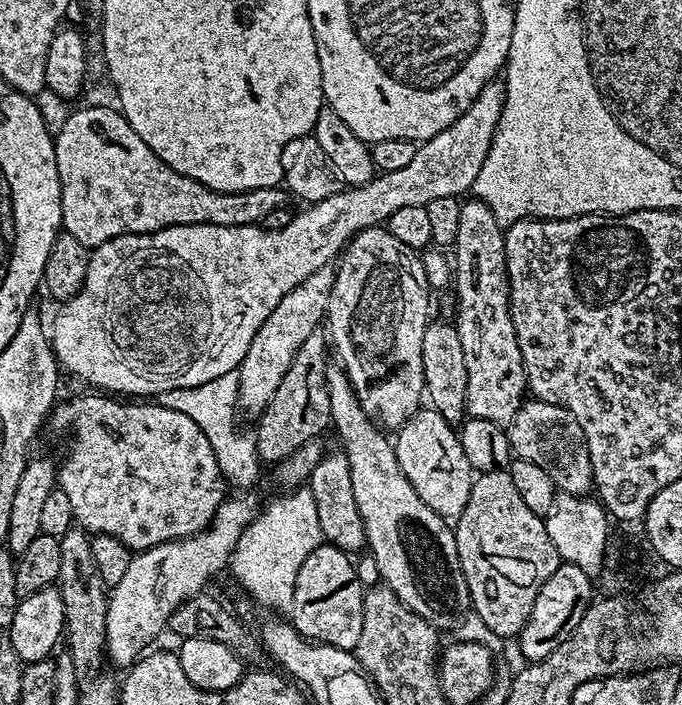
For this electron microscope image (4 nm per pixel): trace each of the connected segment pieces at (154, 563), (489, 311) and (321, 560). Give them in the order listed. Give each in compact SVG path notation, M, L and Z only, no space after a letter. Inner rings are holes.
M229 495L218 506L214 518L198 534L185 540L171 540L131 557L126 574L117 585L110 588L108 617L106 618L106 656L120 667L127 669L149 647L148 643L168 628L168 619L182 602L199 596L220 571L230 564L232 551L244 528L258 511L252 496Z
M468 199L460 205L458 238L454 245L454 325L462 342L469 378L466 382L465 406L469 417L507 426L526 399L528 379L508 301L505 229L486 202Z
M322 542L312 551L310 558L302 562L302 570L298 570L298 578L294 582L290 623L305 640L338 646L347 652L358 646L366 588L365 585L360 585L360 576L356 573L352 560L349 553L333 544Z

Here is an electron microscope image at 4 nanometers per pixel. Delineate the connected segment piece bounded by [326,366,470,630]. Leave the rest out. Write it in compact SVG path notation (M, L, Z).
M330 366L326 370L326 390L330 394L331 427L334 432L336 428L341 442L344 443L342 451L349 458L354 499L357 502L358 513L365 524L366 548L367 551L372 551L372 560L376 563L377 570L380 571L381 578L379 579L419 618L424 618L426 622L439 630L455 629L458 621L470 608L466 574L462 574L462 562L458 562L455 531L445 517L430 510L430 506L426 506L426 502L418 498L418 490L410 486L406 474L402 474L402 466L398 466L393 441L389 437L387 440L384 437L387 435L369 420L366 410L362 410L343 368Z

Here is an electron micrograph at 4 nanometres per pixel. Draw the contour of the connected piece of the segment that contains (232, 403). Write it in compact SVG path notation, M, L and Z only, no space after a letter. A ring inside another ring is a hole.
M237 371L218 374L218 378L210 378L210 382L202 382L202 386L190 386L182 390L166 390L160 393L158 402L170 410L178 410L178 414L186 414L198 422L198 430L206 434L210 446L216 455L220 467L220 475L229 485L248 484L260 476L262 461L256 453L256 437L251 431L240 432L240 424L236 421L239 402L239 374Z

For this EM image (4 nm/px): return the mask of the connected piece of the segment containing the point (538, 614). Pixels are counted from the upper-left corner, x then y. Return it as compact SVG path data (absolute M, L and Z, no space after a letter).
M561 562L550 574L550 578L538 590L538 598L534 598L534 610L530 610L530 618L518 637L520 652L525 656L525 661L541 660L546 654L554 654L570 634L582 622L582 614L586 614L589 604L594 599L592 593L593 577L578 570L578 566Z

